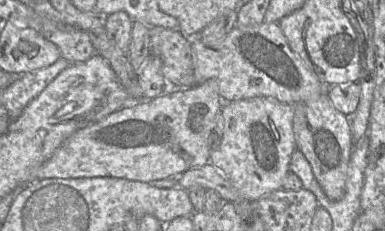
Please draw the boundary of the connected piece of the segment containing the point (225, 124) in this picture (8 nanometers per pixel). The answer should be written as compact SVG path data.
M253 97L248 99L241 99L236 101L224 102L223 106L218 113L218 127L217 127L217 138L215 142L219 138L221 140L219 146L215 148L212 153L210 153L210 162L213 166L216 167L221 173L233 184L233 186L237 189L242 199L245 200L257 200L264 195L271 193L275 190L281 189L282 180L285 174L289 171L289 162L292 153L296 150L296 143L292 128L293 121L293 104L285 104L278 100L267 98L267 97Z

